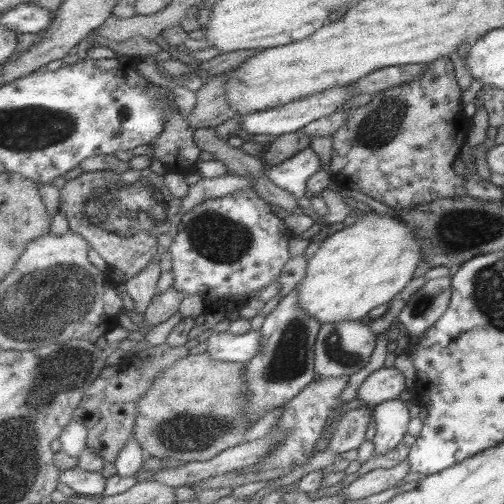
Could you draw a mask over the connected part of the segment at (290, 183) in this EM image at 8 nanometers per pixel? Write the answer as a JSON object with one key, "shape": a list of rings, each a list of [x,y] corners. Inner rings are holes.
{"shape":[[[305,146],[303,150],[297,150],[291,158],[287,158],[279,164],[265,166],[265,177],[273,181],[283,191],[289,192],[298,200],[305,192],[305,182],[311,174],[321,170],[321,159],[311,148]]]}

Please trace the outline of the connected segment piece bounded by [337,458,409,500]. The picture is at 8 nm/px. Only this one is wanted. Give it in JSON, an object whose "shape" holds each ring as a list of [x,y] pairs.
{"shape":[[[407,458],[402,460],[394,468],[378,468],[369,473],[358,476],[350,484],[346,484],[337,493],[337,496],[345,494],[345,500],[359,500],[377,492],[383,492],[401,483],[401,480],[408,474],[409,462]]]}

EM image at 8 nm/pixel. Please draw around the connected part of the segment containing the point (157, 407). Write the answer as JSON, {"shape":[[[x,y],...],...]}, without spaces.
{"shape":[[[207,352],[187,354],[159,373],[151,387],[137,399],[137,415],[132,436],[148,456],[177,458],[182,463],[204,461],[226,448],[243,442],[245,432],[251,427],[241,405],[245,405],[245,363],[211,360]]]}

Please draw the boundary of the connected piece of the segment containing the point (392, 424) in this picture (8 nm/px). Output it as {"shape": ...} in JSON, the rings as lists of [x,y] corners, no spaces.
{"shape":[[[397,399],[380,402],[373,408],[376,431],[371,439],[375,454],[385,454],[397,443],[402,442],[409,422],[409,412],[405,402]]]}

